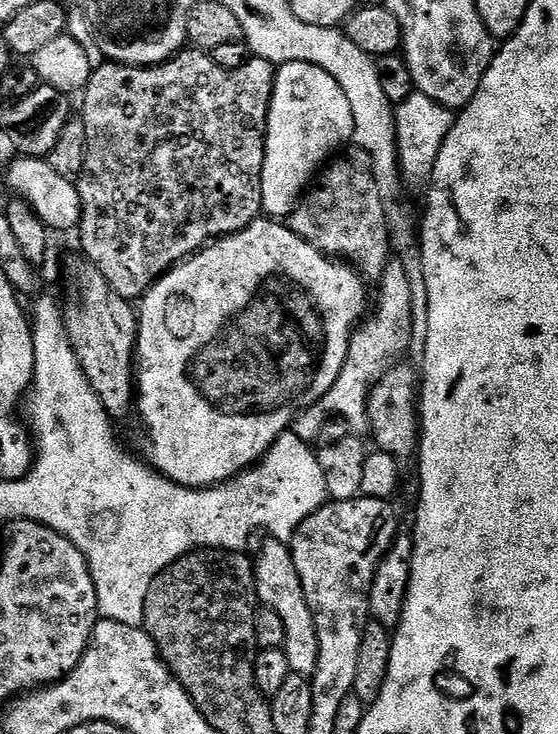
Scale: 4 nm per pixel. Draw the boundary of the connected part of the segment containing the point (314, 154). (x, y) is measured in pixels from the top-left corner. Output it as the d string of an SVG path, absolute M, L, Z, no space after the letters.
M306 62L279 65L268 111L262 166L263 211L272 218L291 216L321 169L345 147L344 143L352 140L353 130L350 102L326 70Z

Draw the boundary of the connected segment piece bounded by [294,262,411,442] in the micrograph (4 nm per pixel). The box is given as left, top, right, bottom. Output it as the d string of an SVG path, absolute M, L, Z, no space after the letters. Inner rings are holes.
M399 262L389 263L388 269L384 271L382 277L382 285L384 289L380 292L380 305L375 308L368 319L357 327L352 333L352 340L348 343L348 353L346 354L346 362L342 366L342 370L338 374L338 382L334 382L334 386L330 386L330 390L325 396L314 406L304 409L296 418L294 431L298 438L312 442L320 435L321 428L329 423L333 418L339 418L343 423L347 424L349 429L361 430L367 429L368 426L368 393L372 390L372 385L376 383L378 377L393 362L399 361L401 357L407 353L411 342L411 300L410 300L410 283L406 278L406 273Z

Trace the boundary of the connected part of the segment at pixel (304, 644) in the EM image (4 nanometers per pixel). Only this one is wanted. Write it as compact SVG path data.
M265 539L260 553L255 553L256 595L259 603L269 608L285 626L283 650L290 662L293 676L312 677L318 666L318 630L314 626L314 618L310 614L310 606L306 602L306 594L302 590L302 578L298 578L298 570L294 566L292 549L285 541Z

